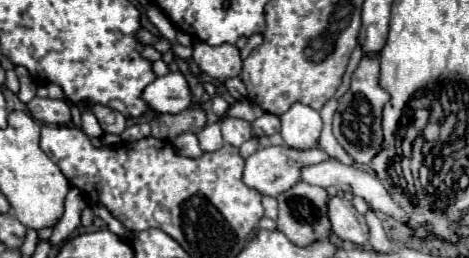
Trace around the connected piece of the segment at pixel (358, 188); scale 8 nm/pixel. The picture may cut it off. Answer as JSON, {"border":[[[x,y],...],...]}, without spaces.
{"border":[[[327,159],[319,165],[303,167],[301,179],[309,185],[319,185],[325,189],[335,187],[341,193],[359,195],[369,203],[373,211],[381,211],[399,223],[409,223],[409,215],[393,201],[393,197],[377,177],[343,165],[337,159]]]}

